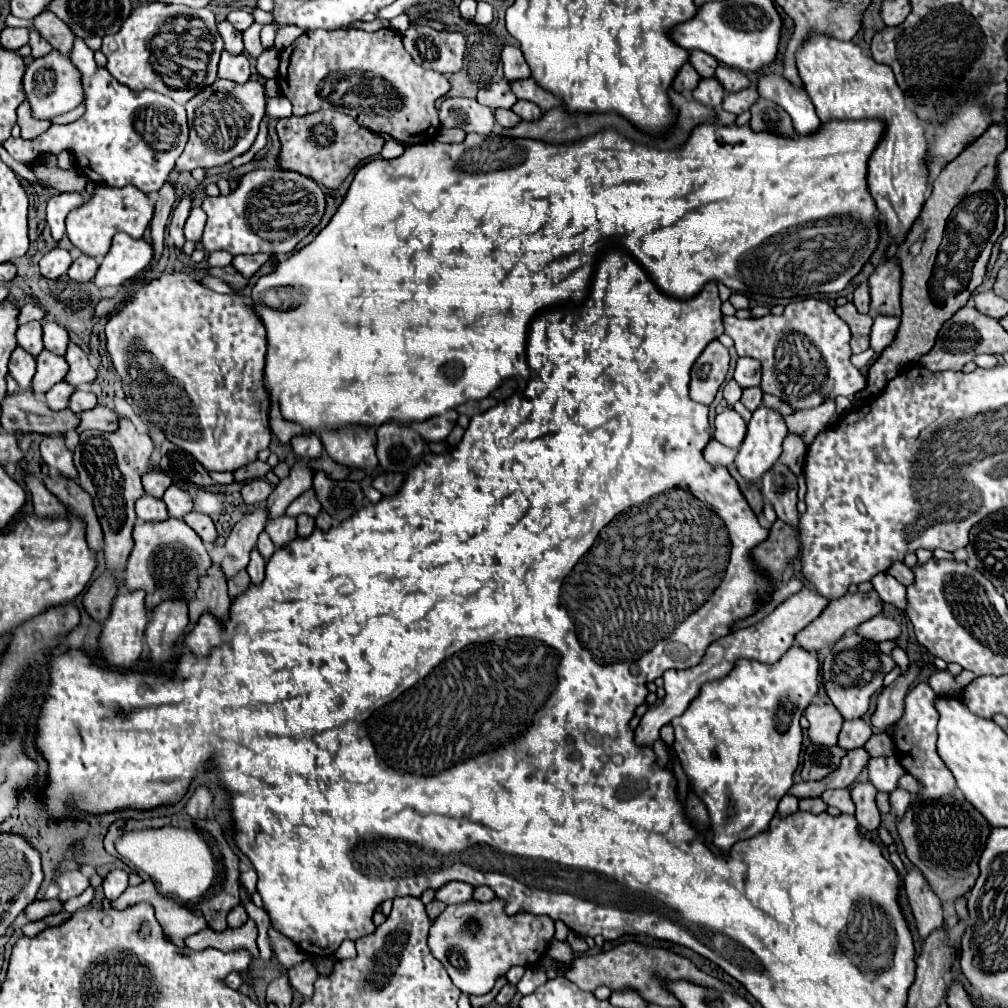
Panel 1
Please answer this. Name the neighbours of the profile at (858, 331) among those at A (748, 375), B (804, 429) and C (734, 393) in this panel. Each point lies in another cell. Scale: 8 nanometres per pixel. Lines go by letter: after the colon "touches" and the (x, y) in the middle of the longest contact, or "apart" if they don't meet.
A: apart
B: apart
C: apart

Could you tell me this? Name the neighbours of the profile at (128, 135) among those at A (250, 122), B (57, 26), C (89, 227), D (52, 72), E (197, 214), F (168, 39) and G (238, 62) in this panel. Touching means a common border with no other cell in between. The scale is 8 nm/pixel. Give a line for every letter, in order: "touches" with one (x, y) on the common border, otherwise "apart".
A: touches (188, 135)
B: touches (73, 46)
C: touches (123, 187)
D: touches (80, 76)
E: apart
F: touches (142, 89)
G: apart

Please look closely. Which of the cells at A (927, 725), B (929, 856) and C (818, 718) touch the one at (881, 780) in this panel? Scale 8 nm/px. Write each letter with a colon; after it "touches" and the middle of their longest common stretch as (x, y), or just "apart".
A: touches (901, 763)
B: apart
C: apart

